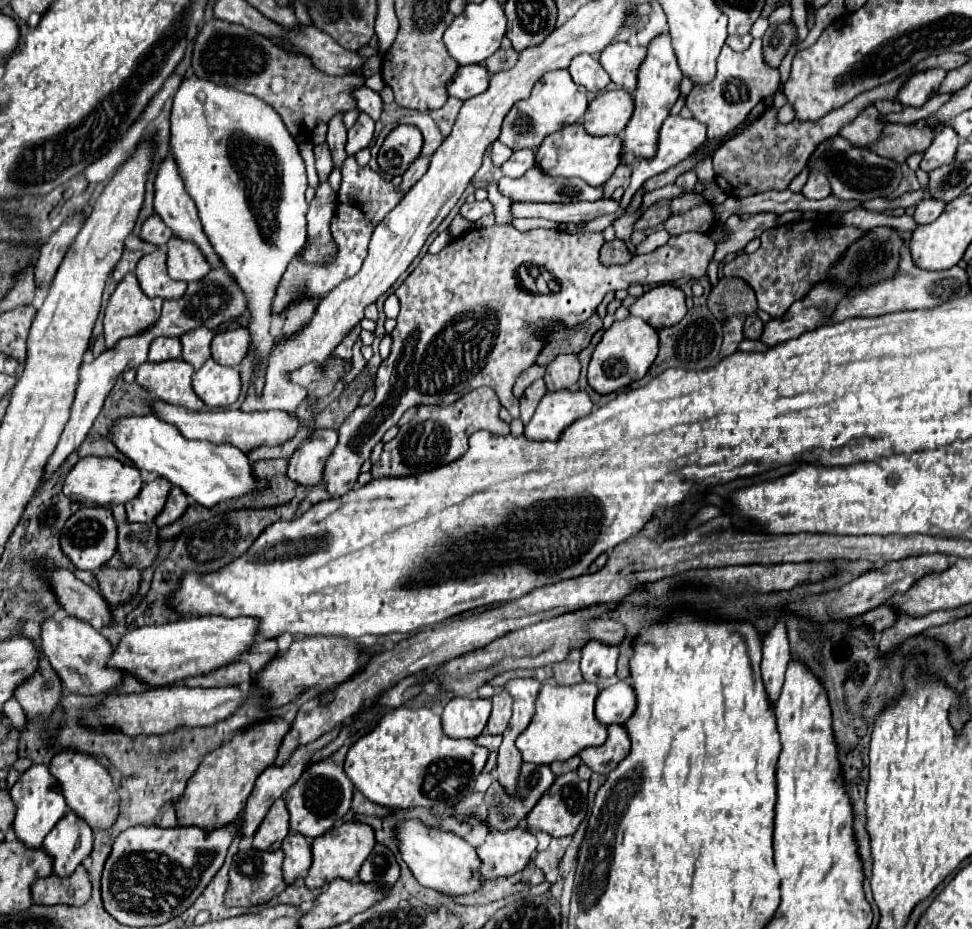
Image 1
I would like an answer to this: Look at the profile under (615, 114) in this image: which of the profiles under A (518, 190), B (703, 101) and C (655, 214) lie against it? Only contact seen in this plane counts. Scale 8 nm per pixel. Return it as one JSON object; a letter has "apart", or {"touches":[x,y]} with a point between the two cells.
{"A":"apart","B":"apart","C":"apart"}

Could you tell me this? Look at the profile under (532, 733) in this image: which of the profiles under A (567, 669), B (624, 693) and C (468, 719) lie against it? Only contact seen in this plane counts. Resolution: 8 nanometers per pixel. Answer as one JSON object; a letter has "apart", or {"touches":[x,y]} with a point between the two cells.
{"A":{"touches":[570,684]},"B":{"touches":[594,711]},"C":"apart"}

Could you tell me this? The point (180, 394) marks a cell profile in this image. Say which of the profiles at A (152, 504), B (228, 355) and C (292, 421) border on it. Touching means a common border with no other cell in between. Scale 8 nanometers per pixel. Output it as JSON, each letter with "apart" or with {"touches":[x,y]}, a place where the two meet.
{"A":"apart","B":"apart","C":{"touches":[177,405]}}

